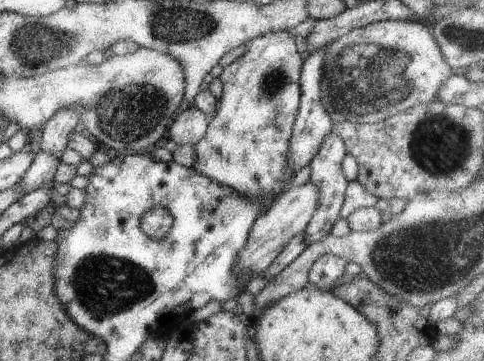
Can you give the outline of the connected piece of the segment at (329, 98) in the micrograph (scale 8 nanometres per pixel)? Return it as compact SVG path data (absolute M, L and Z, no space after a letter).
M385 20L354 29L332 41L323 65L322 106L333 123L374 124L411 109L416 104L435 100L438 89L456 75L442 55L430 27L422 21Z

